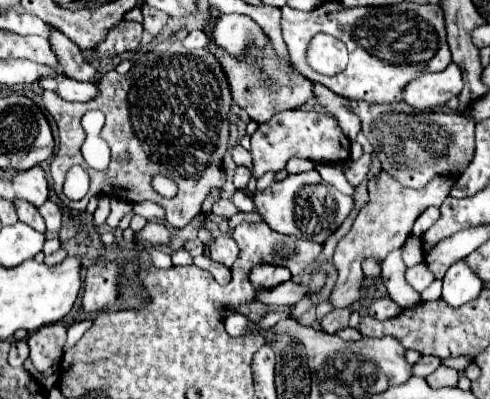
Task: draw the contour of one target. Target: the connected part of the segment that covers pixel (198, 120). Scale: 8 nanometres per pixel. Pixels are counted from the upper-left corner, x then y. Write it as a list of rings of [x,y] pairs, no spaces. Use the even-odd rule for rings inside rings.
[[[180,30],[178,34],[174,34],[172,38],[160,42],[154,50],[142,54],[134,66],[130,68],[128,74],[120,76],[118,72],[108,72],[104,74],[98,82],[96,82],[96,88],[98,88],[98,94],[96,98],[92,98],[90,102],[68,102],[64,98],[60,98],[58,94],[54,92],[48,92],[44,90],[42,92],[42,98],[44,98],[44,106],[46,110],[54,116],[56,124],[58,124],[58,132],[60,132],[60,146],[58,146],[58,154],[54,156],[52,164],[50,164],[50,172],[52,172],[52,178],[54,178],[54,190],[58,194],[58,198],[68,206],[68,208],[74,208],[74,210],[86,210],[86,204],[88,204],[92,196],[102,194],[102,196],[110,196],[110,198],[120,198],[120,200],[126,200],[126,202],[144,202],[144,200],[150,200],[150,202],[156,202],[164,208],[166,212],[166,220],[172,224],[172,226],[186,226],[192,218],[196,218],[196,214],[202,212],[202,202],[208,194],[210,188],[202,188],[202,184],[194,184],[192,178],[196,176],[204,176],[206,168],[212,164],[214,156],[216,156],[216,150],[218,150],[218,174],[220,178],[226,178],[222,176],[224,170],[220,170],[220,164],[222,164],[222,158],[224,158],[224,152],[228,150],[228,140],[230,140],[230,118],[228,118],[228,112],[232,110],[232,94],[230,94],[230,84],[228,84],[228,76],[224,72],[224,68],[220,66],[218,58],[212,54],[212,52],[204,52],[204,50],[188,50],[182,40],[186,38],[188,32],[186,30]],[[88,110],[102,110],[104,116],[106,116],[106,124],[100,132],[100,136],[108,142],[110,150],[112,150],[112,160],[110,160],[110,166],[104,171],[96,171],[88,167],[88,164],[84,162],[82,154],[80,154],[80,146],[86,138],[86,132],[80,124],[80,118],[88,112]],[[72,166],[82,166],[87,171],[90,177],[89,190],[82,198],[82,200],[72,201],[66,198],[66,194],[62,192],[62,184],[64,184],[64,178],[68,174],[68,170]],[[116,168],[182,168],[182,174],[178,174],[176,170],[116,170]],[[154,174],[164,174],[168,176],[170,180],[176,182],[178,186],[178,194],[174,198],[164,198],[160,196],[154,188],[152,188],[152,178]]]

